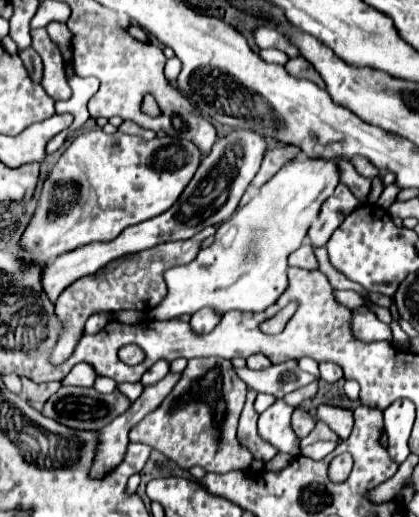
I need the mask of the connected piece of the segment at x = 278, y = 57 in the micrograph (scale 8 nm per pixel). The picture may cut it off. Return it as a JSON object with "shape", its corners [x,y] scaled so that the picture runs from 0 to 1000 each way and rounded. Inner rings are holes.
{"shape":[[[623,97],[618,108],[632,120],[652,120],[652,124],[685,124],[685,116],[690,116],[690,108],[680,108],[680,101],[671,101],[671,97]]]}

